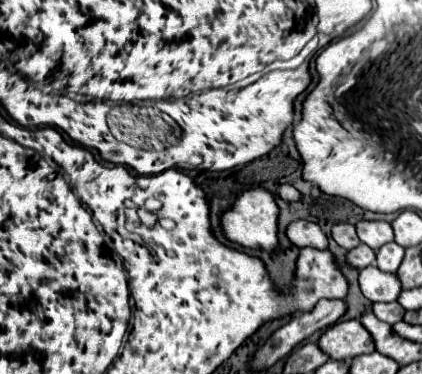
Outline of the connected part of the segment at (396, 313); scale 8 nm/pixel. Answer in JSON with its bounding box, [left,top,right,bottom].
[374,301,404,325]

